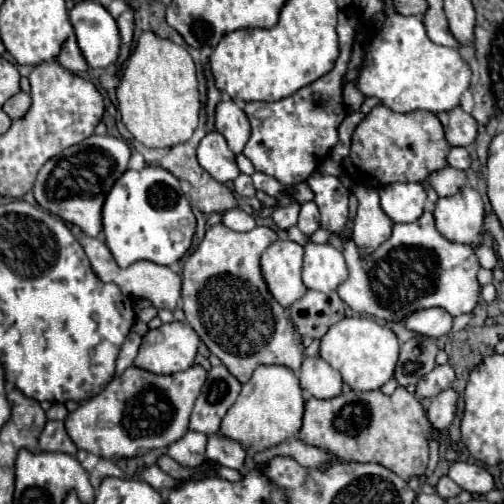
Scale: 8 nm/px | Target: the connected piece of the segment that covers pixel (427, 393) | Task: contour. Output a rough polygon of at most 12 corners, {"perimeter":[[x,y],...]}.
{"perimeter":[[448,365],[434,367],[418,381],[418,399],[434,397],[448,389],[454,371]]}

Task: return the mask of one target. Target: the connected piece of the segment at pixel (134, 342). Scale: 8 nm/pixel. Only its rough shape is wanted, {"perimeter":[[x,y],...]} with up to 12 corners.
{"perimeter":[[130,333],[116,361],[116,377],[130,367],[138,355],[142,337]]}

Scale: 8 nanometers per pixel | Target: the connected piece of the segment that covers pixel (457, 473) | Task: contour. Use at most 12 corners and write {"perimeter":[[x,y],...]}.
{"perimeter":[[456,461],[448,477],[464,491],[486,495],[492,475],[480,465]]}

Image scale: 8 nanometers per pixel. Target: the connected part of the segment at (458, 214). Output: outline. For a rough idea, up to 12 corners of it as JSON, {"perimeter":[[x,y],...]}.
{"perimeter":[[464,185],[434,203],[436,227],[446,239],[482,241],[484,201]]}

